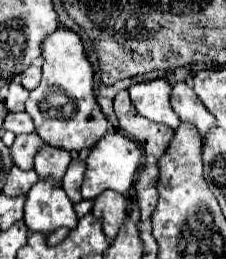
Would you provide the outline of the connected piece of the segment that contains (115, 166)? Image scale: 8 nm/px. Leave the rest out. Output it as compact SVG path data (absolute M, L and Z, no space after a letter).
M105 134L91 150L91 154L87 156L87 170L85 170L85 180L83 180L83 186L81 186L81 194L83 198L97 198L103 190L115 190L115 192L121 192L121 194L127 194L129 188L133 186L135 182L135 176L137 172L141 170L143 166L143 152L141 148L129 140L127 136L121 136L121 134Z

